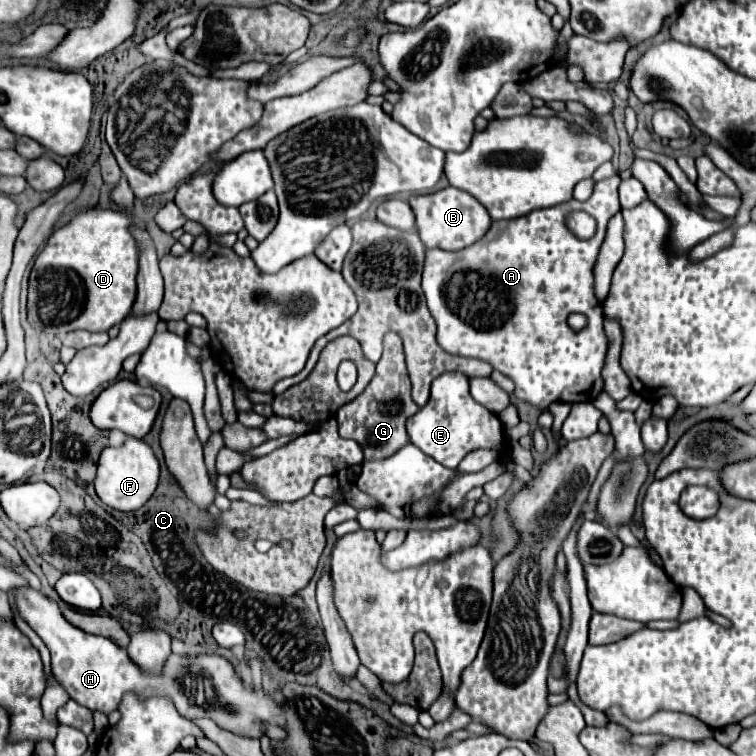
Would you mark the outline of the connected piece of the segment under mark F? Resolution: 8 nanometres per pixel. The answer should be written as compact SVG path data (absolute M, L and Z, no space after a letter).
M127 437L127 441L121 447L105 447L99 465L97 465L97 479L95 479L95 491L99 499L117 509L117 511L137 511L147 503L147 499L153 495L159 481L159 461L153 453L153 449L135 437Z

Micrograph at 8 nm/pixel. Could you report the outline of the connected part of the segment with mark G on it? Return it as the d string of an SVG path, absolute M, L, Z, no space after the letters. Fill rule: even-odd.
M389 331L383 337L383 357L377 363L375 377L357 399L353 399L335 413L335 419L339 423L339 435L357 441L363 449L365 461L381 461L391 457L395 451L399 451L409 443L405 421L417 411L419 407L411 399L411 381L405 369L401 337Z

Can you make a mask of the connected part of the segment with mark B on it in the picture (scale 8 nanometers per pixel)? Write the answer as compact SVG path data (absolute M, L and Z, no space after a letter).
M447 187L443 191L429 193L429 195L415 195L409 199L409 205L415 213L417 229L425 247L437 247L445 251L465 249L475 241L479 241L493 223L487 209L477 199L473 199L469 193L455 187Z

